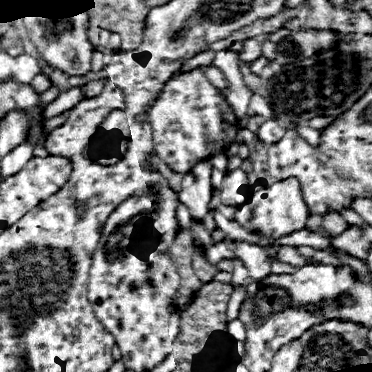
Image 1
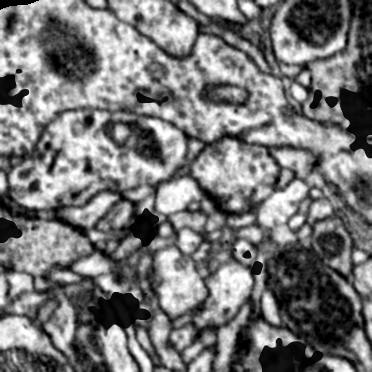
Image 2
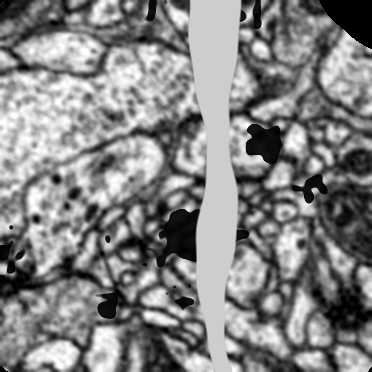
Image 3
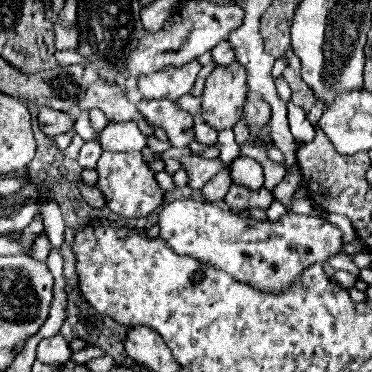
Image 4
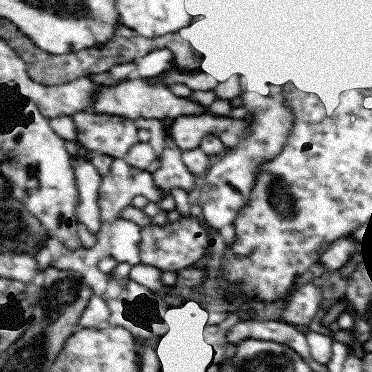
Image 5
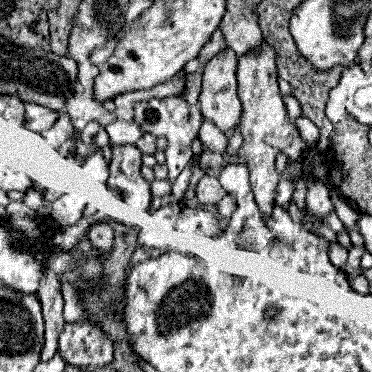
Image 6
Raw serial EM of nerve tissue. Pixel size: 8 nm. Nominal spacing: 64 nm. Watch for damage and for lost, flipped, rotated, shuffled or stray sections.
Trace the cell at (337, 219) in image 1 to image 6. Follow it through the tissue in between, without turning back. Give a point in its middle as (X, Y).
(218, 43)

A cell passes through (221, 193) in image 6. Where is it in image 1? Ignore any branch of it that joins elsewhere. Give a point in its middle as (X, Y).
(202, 240)

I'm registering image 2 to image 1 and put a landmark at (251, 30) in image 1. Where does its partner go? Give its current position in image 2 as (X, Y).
(337, 209)

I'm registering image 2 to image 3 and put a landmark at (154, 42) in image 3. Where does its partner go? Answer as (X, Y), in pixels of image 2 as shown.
(243, 47)

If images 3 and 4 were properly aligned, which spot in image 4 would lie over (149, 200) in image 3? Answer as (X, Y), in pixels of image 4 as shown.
(202, 188)

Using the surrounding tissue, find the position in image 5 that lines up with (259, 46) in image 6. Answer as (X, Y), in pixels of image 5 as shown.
(72, 87)

